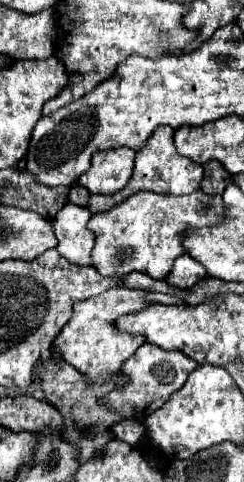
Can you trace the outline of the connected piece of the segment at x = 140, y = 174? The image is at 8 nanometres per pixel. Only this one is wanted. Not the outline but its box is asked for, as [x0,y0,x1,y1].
[90,126,204,212]

